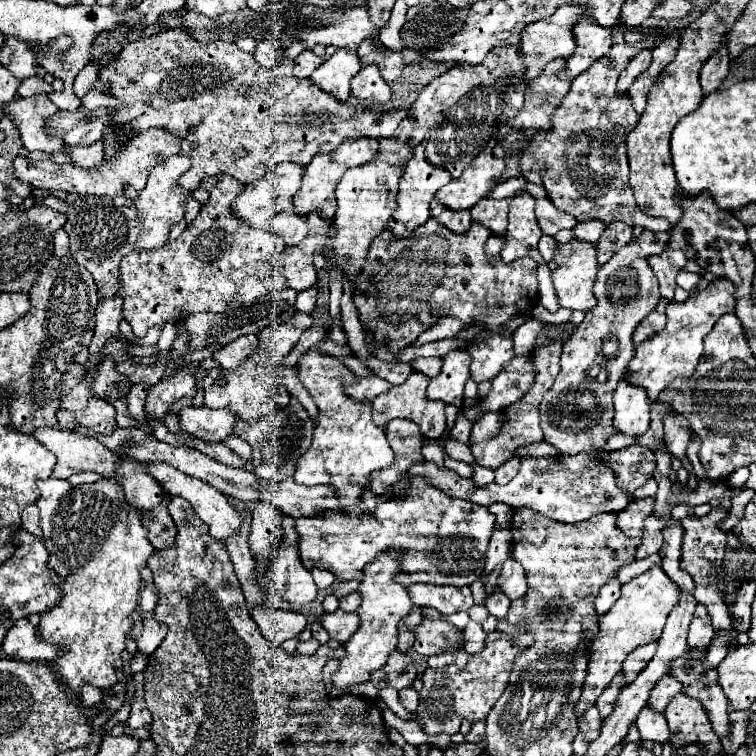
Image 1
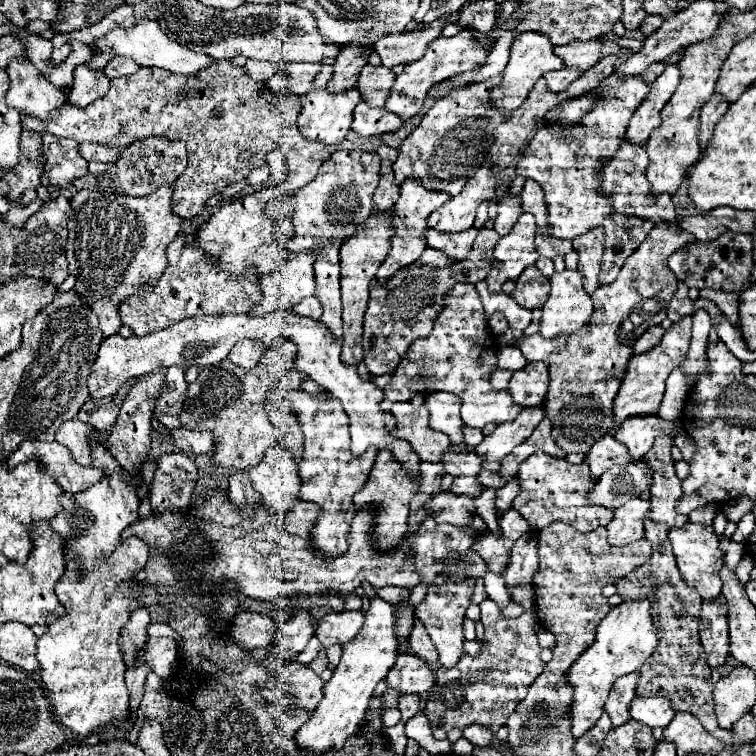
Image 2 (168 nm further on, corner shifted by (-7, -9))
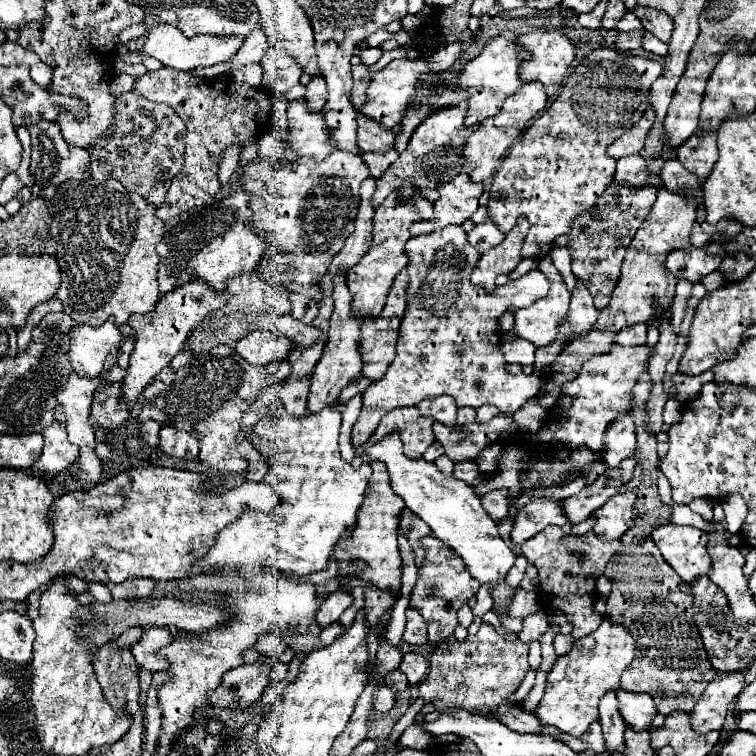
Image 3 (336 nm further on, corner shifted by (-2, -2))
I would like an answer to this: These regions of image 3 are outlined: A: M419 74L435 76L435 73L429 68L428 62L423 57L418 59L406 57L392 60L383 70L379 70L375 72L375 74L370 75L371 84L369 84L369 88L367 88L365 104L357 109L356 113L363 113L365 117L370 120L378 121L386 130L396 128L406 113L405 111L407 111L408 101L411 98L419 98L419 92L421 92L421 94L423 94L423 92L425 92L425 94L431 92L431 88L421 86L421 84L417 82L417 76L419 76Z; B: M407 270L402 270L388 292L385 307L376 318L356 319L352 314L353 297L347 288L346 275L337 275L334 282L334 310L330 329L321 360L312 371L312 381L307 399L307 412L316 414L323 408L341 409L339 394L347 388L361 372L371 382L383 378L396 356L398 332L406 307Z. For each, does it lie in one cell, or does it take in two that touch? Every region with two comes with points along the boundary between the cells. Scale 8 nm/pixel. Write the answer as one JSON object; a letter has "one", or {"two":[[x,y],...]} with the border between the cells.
{"A":"one","B":{"two":[[363,319],[359,326],[357,340],[357,347],[362,362],[361,371]]}}

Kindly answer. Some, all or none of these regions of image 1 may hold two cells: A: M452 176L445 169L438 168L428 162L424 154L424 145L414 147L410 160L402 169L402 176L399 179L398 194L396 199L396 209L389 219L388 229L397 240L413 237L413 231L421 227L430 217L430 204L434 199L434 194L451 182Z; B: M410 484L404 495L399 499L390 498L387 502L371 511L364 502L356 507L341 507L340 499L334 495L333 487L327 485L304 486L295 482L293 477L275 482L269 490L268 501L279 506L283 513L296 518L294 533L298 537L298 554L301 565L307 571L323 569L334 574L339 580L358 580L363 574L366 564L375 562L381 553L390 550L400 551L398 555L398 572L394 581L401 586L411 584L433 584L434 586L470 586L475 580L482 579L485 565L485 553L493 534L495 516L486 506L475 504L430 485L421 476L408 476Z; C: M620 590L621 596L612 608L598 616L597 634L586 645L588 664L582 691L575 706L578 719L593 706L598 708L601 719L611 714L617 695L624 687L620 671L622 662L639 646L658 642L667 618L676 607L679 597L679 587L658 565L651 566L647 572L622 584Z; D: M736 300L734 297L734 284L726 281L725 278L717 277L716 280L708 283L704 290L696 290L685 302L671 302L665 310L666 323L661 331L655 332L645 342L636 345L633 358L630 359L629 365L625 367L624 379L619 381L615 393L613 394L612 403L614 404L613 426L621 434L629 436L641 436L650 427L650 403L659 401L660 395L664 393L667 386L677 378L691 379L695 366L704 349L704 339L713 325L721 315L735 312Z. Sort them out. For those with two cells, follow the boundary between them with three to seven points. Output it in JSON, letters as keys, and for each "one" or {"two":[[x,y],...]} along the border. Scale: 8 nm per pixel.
{"A":"one","B":{"two":[[341,507],[325,508],[315,514],[299,516],[296,519]]},"C":{"two":[[619,670],[596,698],[595,705]]},"D":{"two":[[623,379],[631,385],[636,385],[643,389],[650,402]]}}

